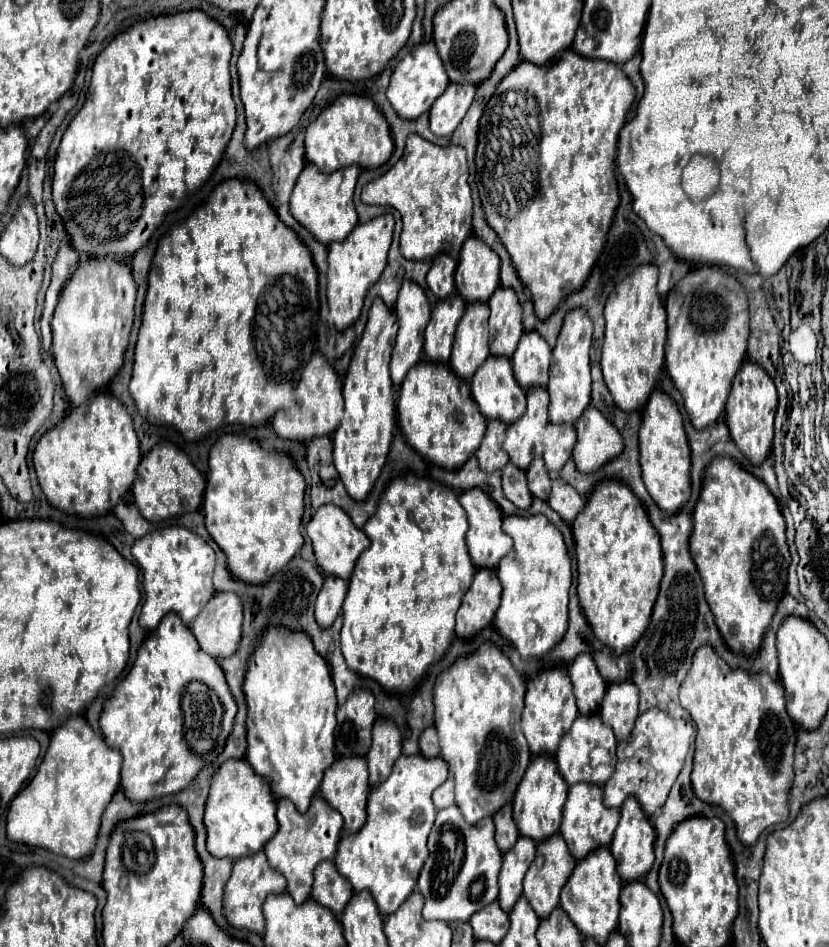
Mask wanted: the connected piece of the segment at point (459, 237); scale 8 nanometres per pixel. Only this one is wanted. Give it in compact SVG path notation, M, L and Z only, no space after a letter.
M419 134L407 138L403 156L383 176L371 180L361 190L365 204L381 204L399 210L403 232L399 252L407 260L431 260L437 252L459 258L461 244L471 234L473 200L469 188L469 170L461 146L437 146Z

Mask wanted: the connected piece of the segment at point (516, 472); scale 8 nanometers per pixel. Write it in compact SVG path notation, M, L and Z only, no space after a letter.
M513 462L505 464L503 468L503 494L507 500L511 500L517 508L527 508L531 504L531 492L527 488L525 472L517 468Z

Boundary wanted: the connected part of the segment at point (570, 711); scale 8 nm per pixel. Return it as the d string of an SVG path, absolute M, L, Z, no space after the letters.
M547 668L527 682L525 708L521 716L521 730L529 742L531 754L553 754L561 736L571 728L577 718L577 706L573 696L573 684L563 668Z

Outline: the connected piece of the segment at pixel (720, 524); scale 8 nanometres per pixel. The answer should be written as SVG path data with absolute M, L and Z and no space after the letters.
M717 456L705 468L705 484L693 512L693 532L689 538L689 552L697 564L699 576L705 584L707 604L715 616L715 624L725 644L735 654L753 654L759 650L763 634L771 624L775 608L785 594L787 566L791 562L785 544L785 520L779 504L769 488L753 474L743 470L733 458Z

